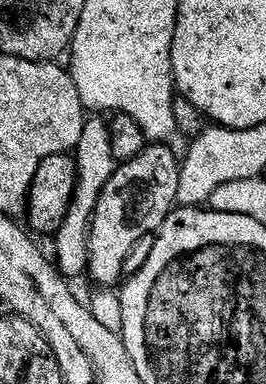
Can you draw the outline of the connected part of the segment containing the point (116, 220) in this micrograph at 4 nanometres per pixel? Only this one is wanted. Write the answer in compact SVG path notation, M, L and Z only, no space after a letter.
M150 143L136 159L123 161L117 166L108 179L104 191L98 200L98 206L94 212L94 220L90 223L90 238L88 239L88 277L98 284L98 287L118 287L127 279L134 276L136 271L146 261L146 253L134 253L134 248L142 240L153 238L161 229L162 224L168 219L168 215L174 212L178 200L178 188L180 187L180 157L169 149L166 143Z

